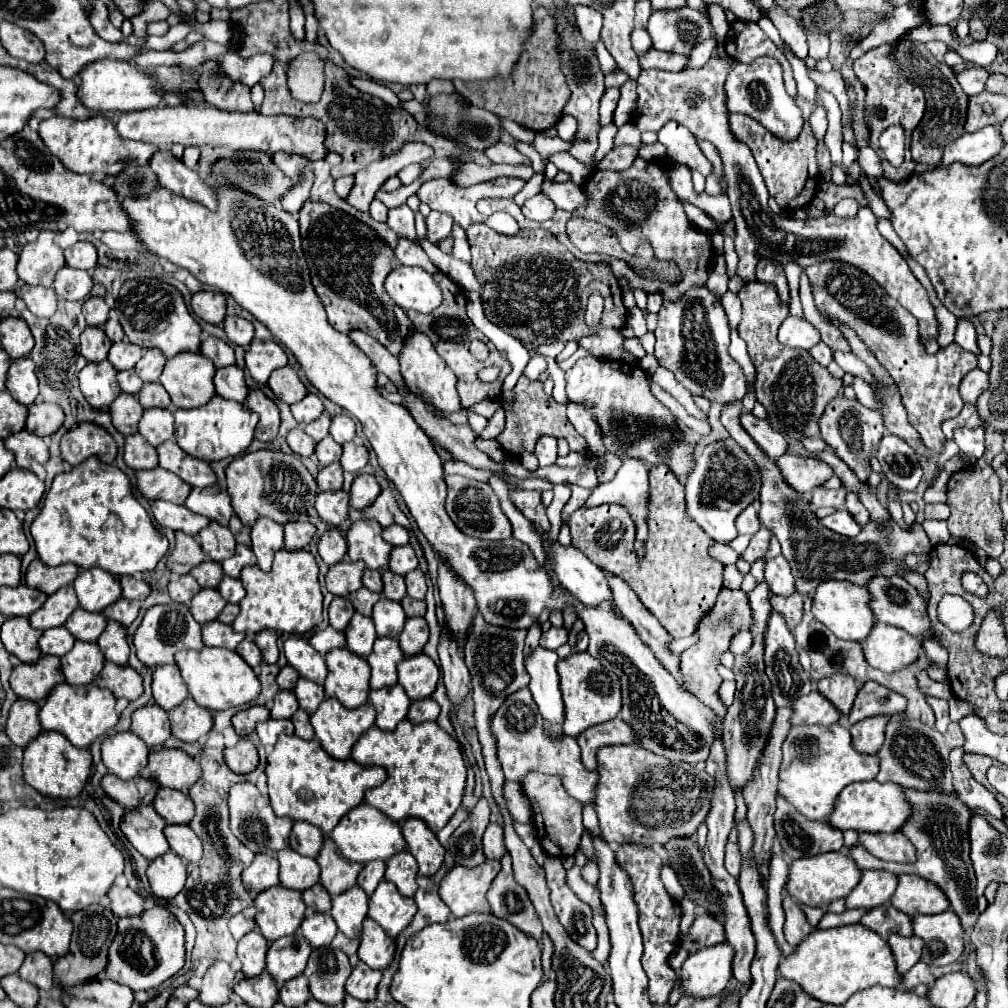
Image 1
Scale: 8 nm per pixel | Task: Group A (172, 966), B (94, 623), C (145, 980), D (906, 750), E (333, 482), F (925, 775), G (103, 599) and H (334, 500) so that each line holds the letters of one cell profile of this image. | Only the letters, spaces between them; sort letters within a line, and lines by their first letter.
A C
B
D F
E
G
H

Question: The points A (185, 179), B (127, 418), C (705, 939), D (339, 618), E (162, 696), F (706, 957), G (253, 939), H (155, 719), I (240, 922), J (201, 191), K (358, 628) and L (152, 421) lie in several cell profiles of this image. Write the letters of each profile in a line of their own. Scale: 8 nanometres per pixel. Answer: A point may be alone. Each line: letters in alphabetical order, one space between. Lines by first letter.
A J
B
C
D
E
F
G
H
I
K
L

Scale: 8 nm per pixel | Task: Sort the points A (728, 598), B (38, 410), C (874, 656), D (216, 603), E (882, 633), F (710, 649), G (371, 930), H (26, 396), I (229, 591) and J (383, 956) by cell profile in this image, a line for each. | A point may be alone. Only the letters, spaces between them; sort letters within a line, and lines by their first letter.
A F
B
C E
D
G J
H
I

